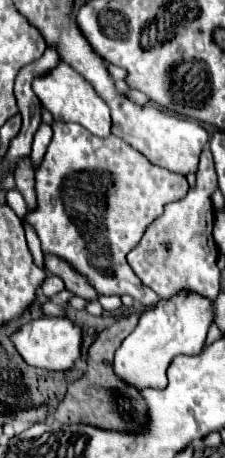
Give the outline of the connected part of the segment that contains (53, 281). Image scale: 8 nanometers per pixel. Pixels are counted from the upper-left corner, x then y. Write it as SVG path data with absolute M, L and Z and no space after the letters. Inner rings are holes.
M48 276L40 290L42 290L42 294L44 294L46 298L52 298L52 296L56 296L58 292L64 290L64 282L62 282L58 276Z

